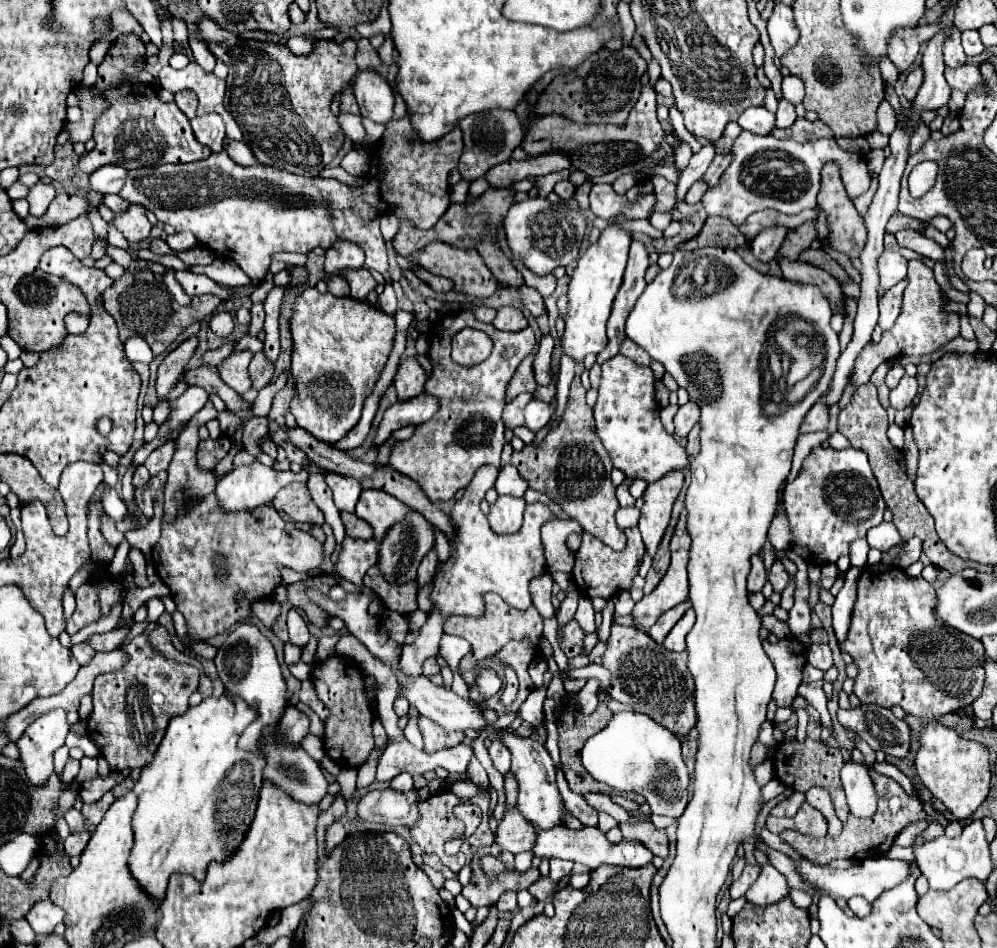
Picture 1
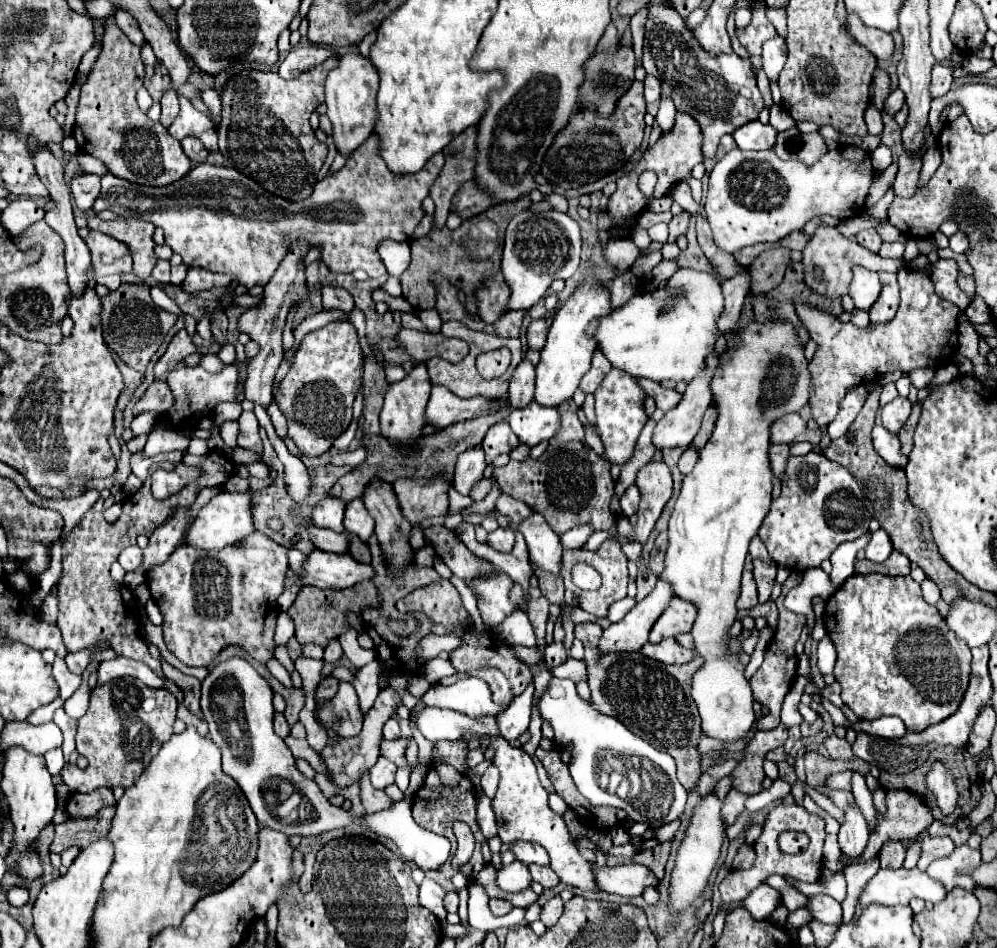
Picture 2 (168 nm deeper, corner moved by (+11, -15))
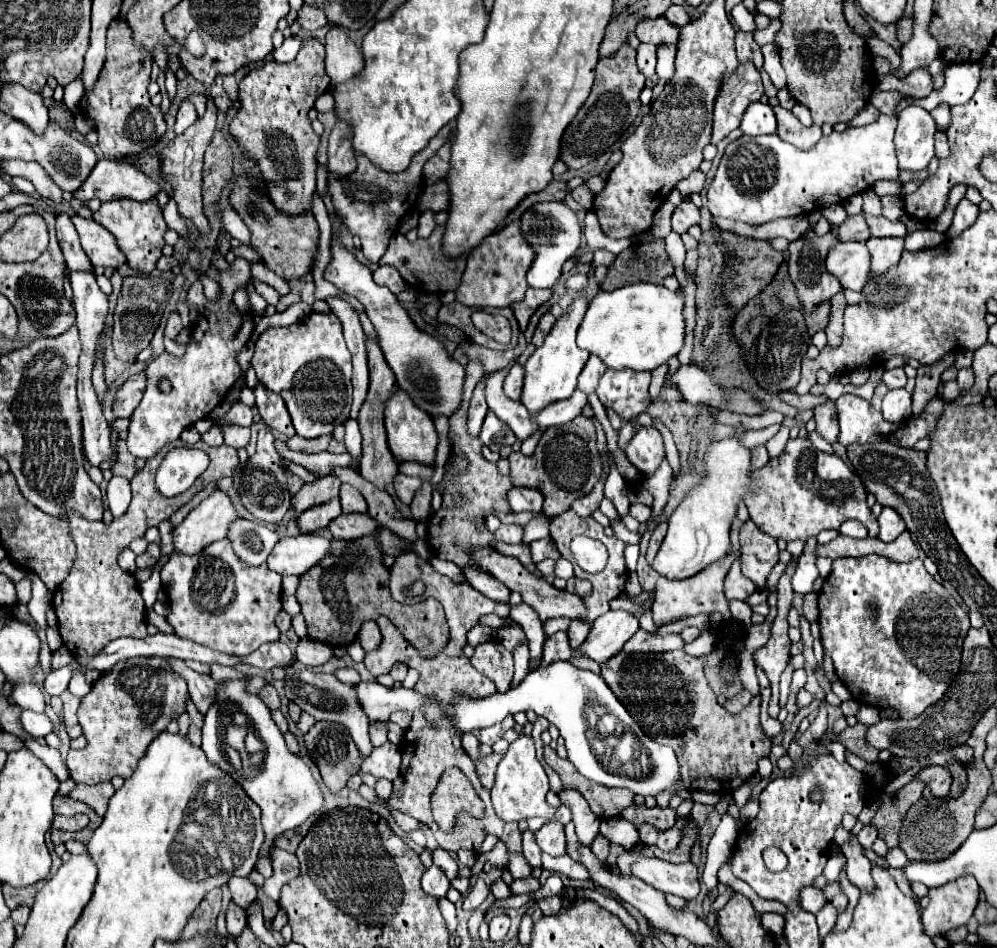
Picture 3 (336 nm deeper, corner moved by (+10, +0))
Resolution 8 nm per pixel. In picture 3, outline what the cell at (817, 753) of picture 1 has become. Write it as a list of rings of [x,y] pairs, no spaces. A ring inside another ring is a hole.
[[[857,723],[855,727],[847,727],[841,735],[831,735],[831,737],[823,735],[823,739],[839,741],[839,743],[843,743],[851,753],[855,753],[857,757],[861,757],[861,759],[865,759],[865,761],[873,763],[873,761],[877,761],[879,751],[867,743],[867,739],[865,739],[867,729],[869,729],[869,725]]]

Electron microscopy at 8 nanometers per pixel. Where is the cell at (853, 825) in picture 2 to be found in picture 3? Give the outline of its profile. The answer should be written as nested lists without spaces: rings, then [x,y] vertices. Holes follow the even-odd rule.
[[[851,837],[847,845],[841,847],[847,857],[847,879],[861,891],[861,893],[873,893],[875,881],[871,877],[871,861],[861,853],[861,845],[857,837]]]

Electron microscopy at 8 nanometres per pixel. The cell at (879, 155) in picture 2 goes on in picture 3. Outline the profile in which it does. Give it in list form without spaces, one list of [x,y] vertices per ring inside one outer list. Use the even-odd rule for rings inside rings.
[[[953,63],[945,69],[945,85],[939,91],[933,91],[929,97],[924,99],[901,99],[895,109],[896,113],[903,110],[906,106],[916,103],[925,107],[927,111],[933,111],[939,103],[947,105],[959,105],[965,103],[973,97],[981,77],[979,77],[979,63]]]

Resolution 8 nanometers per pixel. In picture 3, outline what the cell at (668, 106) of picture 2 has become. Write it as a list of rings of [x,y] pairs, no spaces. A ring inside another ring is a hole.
[[[669,43],[657,45],[657,75],[665,83],[673,75],[673,61],[675,61],[675,47]]]

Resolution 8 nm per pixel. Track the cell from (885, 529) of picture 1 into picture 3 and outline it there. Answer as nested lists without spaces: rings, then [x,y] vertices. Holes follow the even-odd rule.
[[[883,507],[879,515],[879,527],[881,527],[879,531],[881,541],[895,541],[907,529],[901,515],[891,507]]]

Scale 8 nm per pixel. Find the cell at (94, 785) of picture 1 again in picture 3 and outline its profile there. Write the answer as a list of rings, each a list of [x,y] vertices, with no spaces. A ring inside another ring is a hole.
[[[107,781],[107,783],[97,783],[97,785],[85,785],[85,783],[79,783],[69,795],[77,801],[83,801],[87,803],[89,807],[95,809],[97,815],[105,815],[107,811],[107,805],[109,805],[109,799],[113,797],[115,789],[113,785]]]

